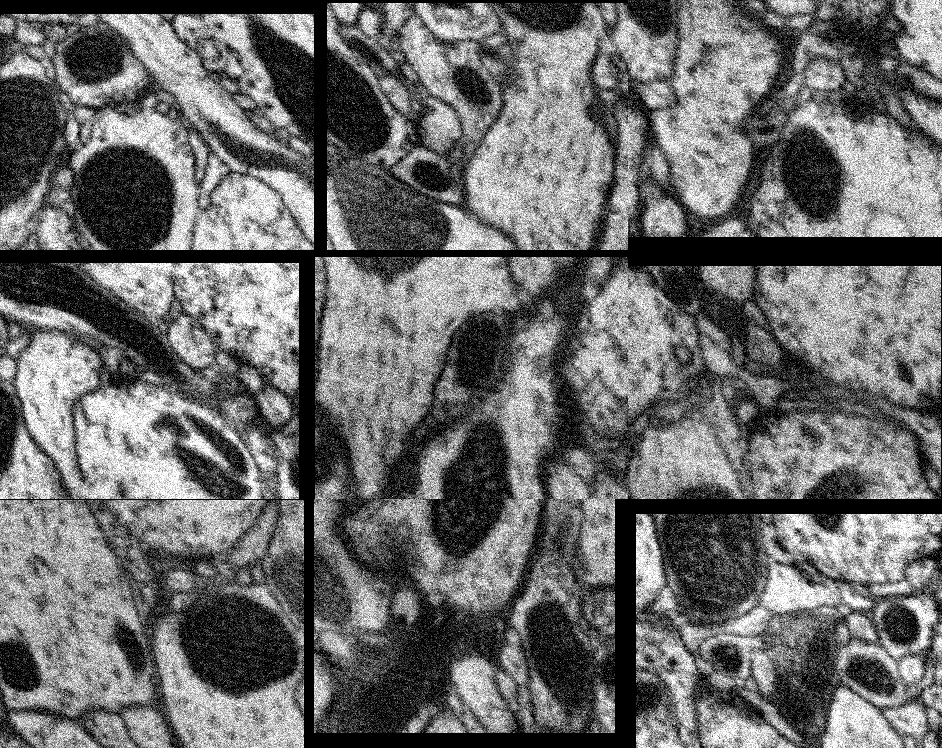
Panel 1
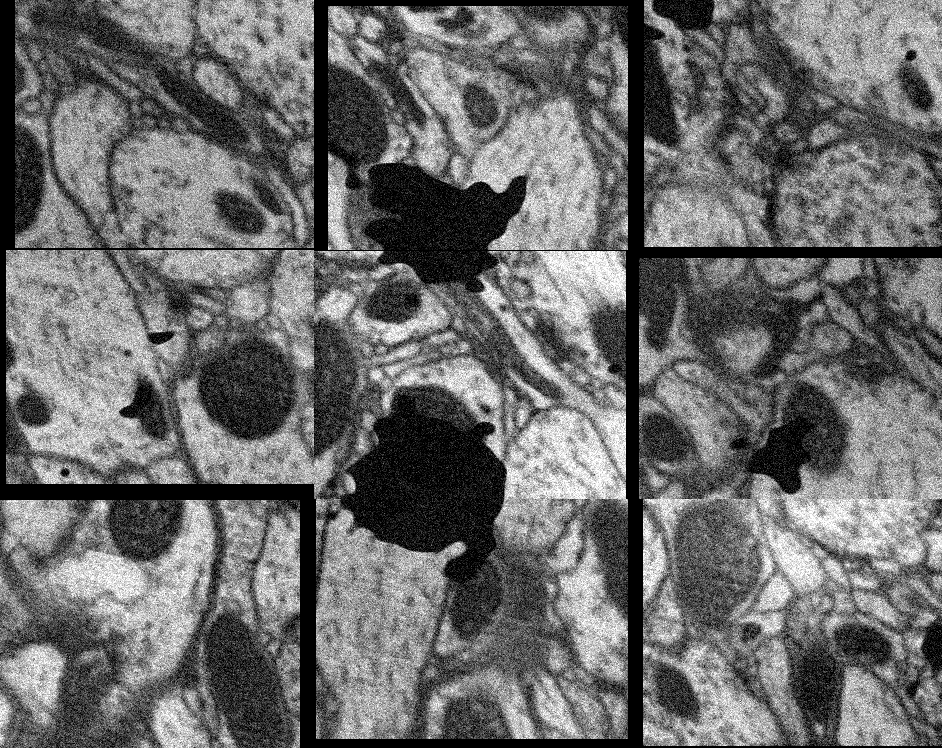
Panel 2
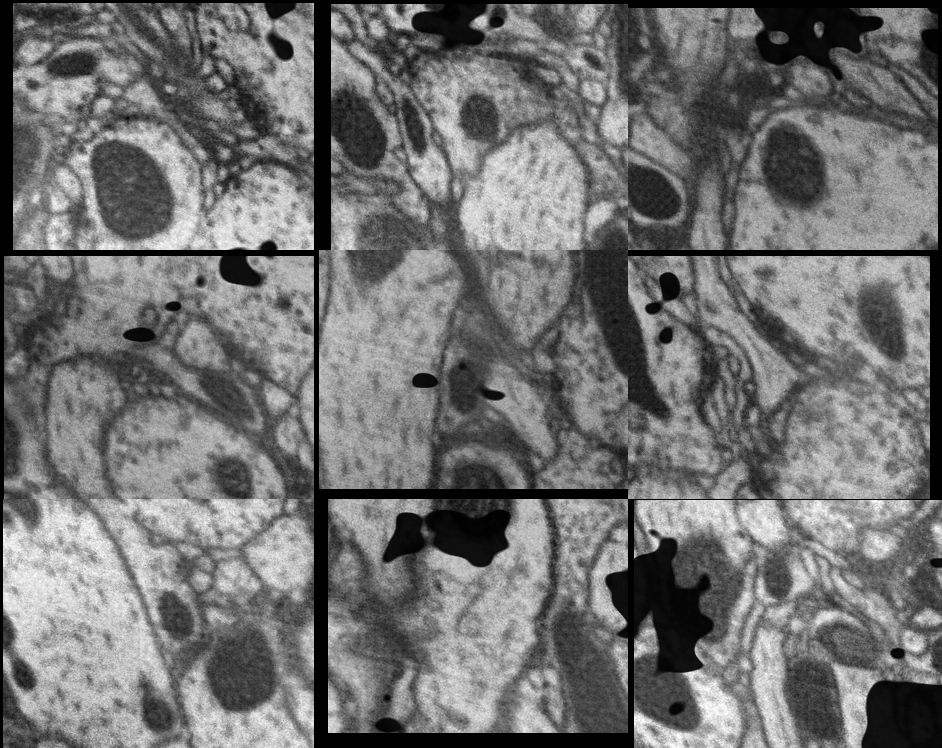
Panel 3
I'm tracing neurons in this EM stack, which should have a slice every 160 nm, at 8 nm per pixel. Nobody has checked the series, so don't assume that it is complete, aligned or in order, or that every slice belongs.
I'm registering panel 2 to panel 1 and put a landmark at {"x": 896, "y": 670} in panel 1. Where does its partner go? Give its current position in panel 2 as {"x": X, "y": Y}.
{"x": 903, "y": 653}

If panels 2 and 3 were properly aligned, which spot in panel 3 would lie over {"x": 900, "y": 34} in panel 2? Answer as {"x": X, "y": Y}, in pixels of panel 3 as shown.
{"x": 873, "y": 293}

